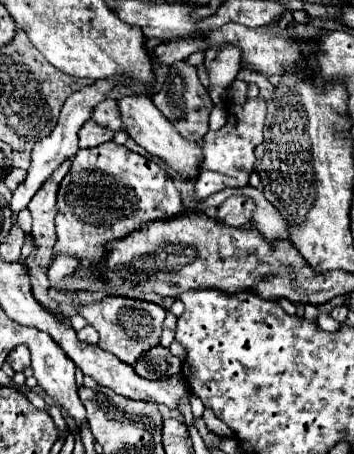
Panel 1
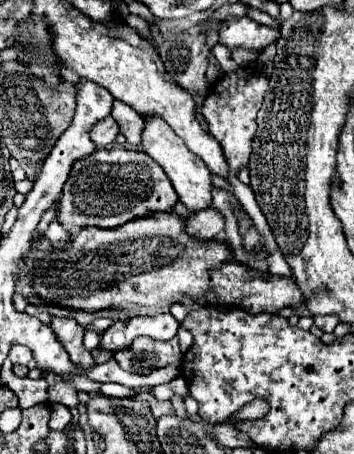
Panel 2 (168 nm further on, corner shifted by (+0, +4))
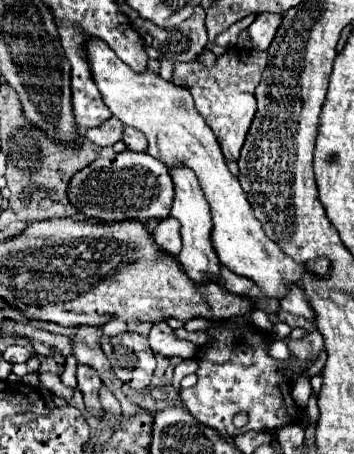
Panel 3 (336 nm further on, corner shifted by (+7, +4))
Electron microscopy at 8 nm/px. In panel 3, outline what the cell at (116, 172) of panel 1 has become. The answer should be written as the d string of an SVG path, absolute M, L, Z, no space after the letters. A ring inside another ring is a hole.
M122 151L122 153L110 153L108 157L98 157L92 161L88 167L80 169L68 183L68 199L70 203L88 219L96 221L126 221L126 219L136 219L146 223L148 219L166 219L170 215L172 207L172 197L174 197L174 185L170 179L168 169L156 161L148 153L134 153L134 151Z

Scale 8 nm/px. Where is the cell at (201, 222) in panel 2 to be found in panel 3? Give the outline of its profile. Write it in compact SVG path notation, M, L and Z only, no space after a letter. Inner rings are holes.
M174 217L162 219L160 225L154 229L154 239L160 245L160 249L166 249L170 255L178 255L182 249L180 223Z

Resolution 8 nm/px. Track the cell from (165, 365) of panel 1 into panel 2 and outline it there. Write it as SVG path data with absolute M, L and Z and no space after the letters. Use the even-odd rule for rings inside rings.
M137 337L131 347L113 355L121 369L137 375L149 375L153 369L181 361L177 339L157 341L151 337Z

